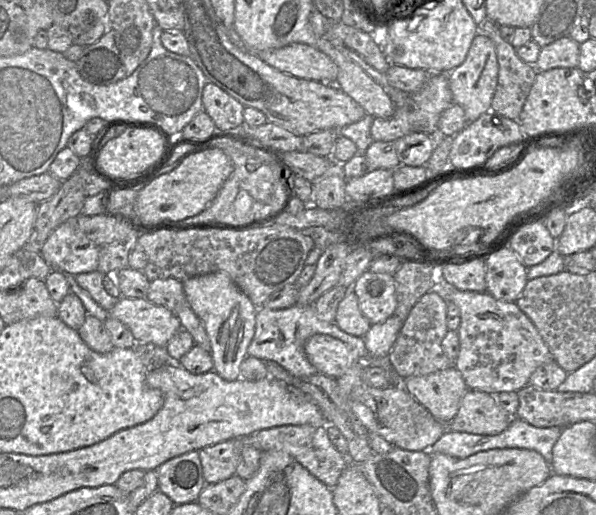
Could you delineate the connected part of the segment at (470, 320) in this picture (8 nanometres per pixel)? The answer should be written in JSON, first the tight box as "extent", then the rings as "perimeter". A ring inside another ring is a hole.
{"extent":[438,279,553,395],"perimeter":[[[439,279],[438,288],[447,302],[453,302],[460,310],[461,322],[457,330],[460,350],[454,367],[460,372],[468,389],[495,395],[501,392],[519,391],[529,384],[533,372],[542,364],[550,362],[553,356],[539,331],[521,311],[515,302],[505,302],[494,298],[488,292],[463,291]]]}

